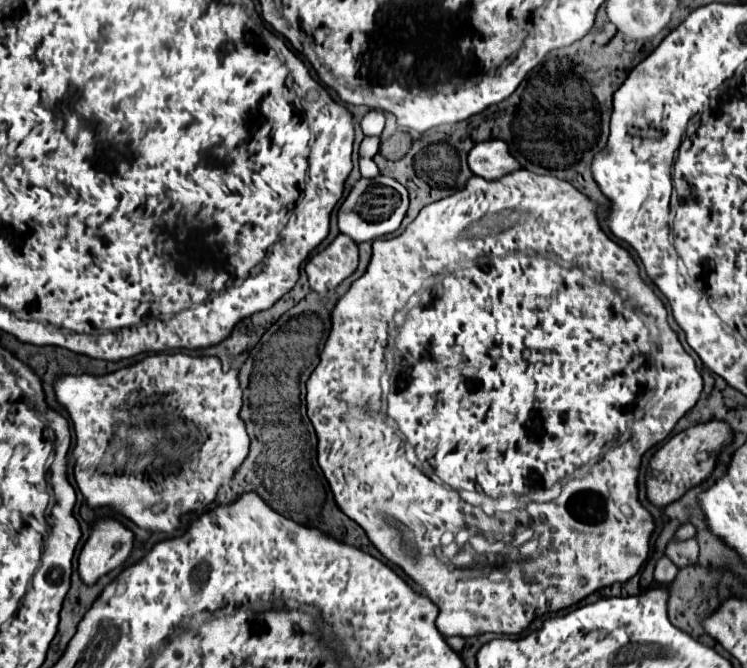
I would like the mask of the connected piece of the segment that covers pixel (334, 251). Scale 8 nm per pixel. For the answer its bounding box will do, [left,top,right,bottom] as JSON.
[305,235,357,293]

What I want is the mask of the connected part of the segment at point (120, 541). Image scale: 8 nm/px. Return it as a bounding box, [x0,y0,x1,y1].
[79,519,133,587]

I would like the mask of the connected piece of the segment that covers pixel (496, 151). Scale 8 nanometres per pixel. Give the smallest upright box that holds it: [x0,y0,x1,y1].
[467,139,519,179]

